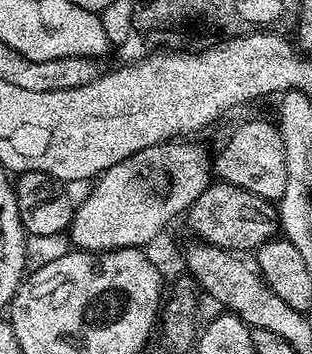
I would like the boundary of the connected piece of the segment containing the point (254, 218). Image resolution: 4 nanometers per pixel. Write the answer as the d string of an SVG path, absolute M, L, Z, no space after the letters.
M211 183L209 188L192 202L192 206L184 213L184 221L198 235L203 244L229 250L238 248L257 249L259 245L271 239L270 220L272 224L272 208L265 200L248 190L240 190L231 184Z

